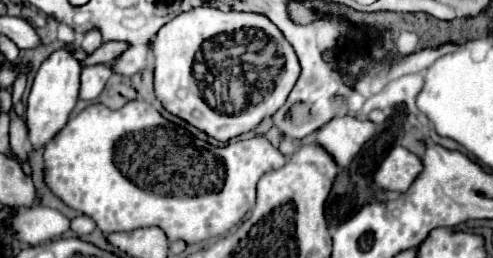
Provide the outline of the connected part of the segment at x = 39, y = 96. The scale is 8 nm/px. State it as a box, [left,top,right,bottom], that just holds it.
[26,48,80,150]

